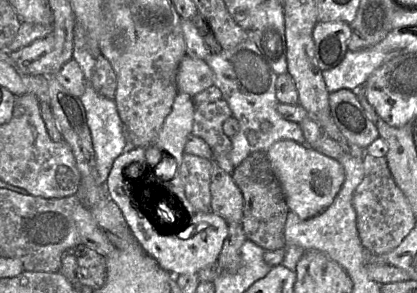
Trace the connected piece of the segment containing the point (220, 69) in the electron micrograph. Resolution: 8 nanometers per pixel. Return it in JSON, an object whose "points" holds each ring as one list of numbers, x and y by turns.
{"points":[[246,39,237,46,222,50,218,54,209,53,205,59,214,73,214,85,222,94,231,109,233,118,239,123,238,135,231,139,229,158,234,167,240,165,254,152,267,152,280,140,293,140,307,145,306,138,299,124,284,119,277,111,276,79,264,55,257,45]]}

